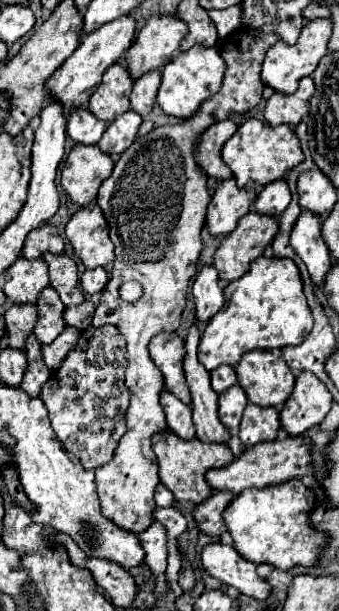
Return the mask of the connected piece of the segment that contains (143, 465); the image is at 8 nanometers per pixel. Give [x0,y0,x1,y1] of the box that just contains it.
[93,27,277,533]

